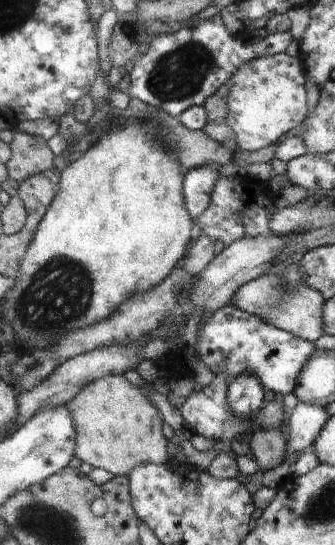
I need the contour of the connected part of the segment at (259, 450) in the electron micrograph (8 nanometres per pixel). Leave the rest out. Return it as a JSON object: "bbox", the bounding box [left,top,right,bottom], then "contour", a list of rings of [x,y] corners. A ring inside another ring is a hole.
{"bbox":[248,428,287,470],"contour":[[[280,428],[257,429],[248,440],[259,470],[272,470],[285,460],[287,440]]]}

